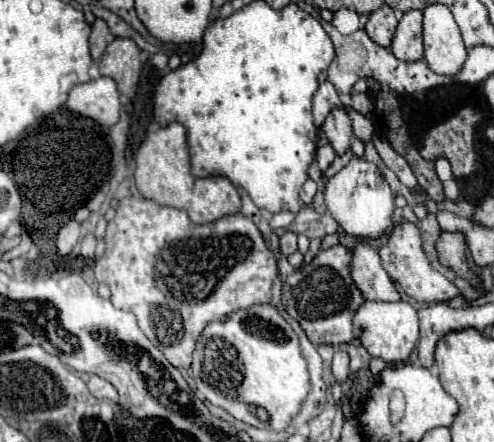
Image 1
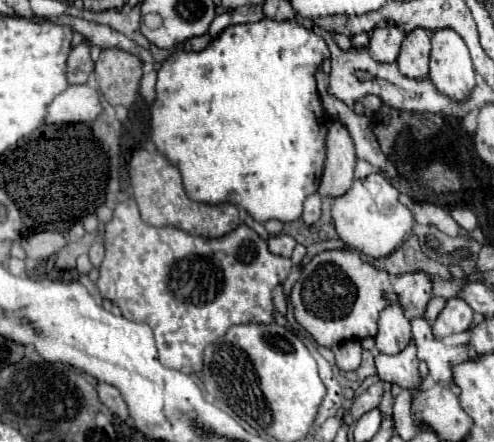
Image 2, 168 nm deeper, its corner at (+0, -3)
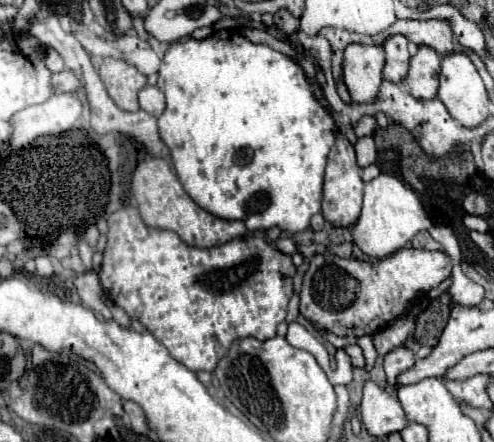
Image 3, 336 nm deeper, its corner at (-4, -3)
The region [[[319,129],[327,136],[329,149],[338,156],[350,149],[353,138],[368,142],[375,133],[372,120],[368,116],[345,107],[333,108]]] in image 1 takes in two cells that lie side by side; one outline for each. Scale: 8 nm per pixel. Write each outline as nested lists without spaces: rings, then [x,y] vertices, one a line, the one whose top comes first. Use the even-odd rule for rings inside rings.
[[[333,108],[325,118],[323,126],[319,129],[323,130],[325,136],[327,136],[328,147],[336,155],[344,155],[350,149],[350,143],[354,138],[354,130],[347,108]]]
[[[348,109],[349,117],[352,121],[352,128],[354,130],[354,138],[359,138],[363,142],[368,142],[372,139],[374,132],[374,125],[368,116],[361,115],[357,111]]]

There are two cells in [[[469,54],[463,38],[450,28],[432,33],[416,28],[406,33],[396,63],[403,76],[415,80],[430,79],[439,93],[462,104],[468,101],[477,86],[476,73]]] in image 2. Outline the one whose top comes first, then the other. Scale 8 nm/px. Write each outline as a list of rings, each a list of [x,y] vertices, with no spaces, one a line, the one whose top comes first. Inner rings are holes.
[[[416,28],[416,30],[406,33],[396,61],[403,76],[415,80],[428,79],[431,47],[429,31]]]
[[[450,28],[431,33],[430,72],[428,79],[432,81],[437,91],[442,95],[449,96],[453,102],[462,104],[471,96],[477,86],[475,70],[469,51],[463,38]]]

